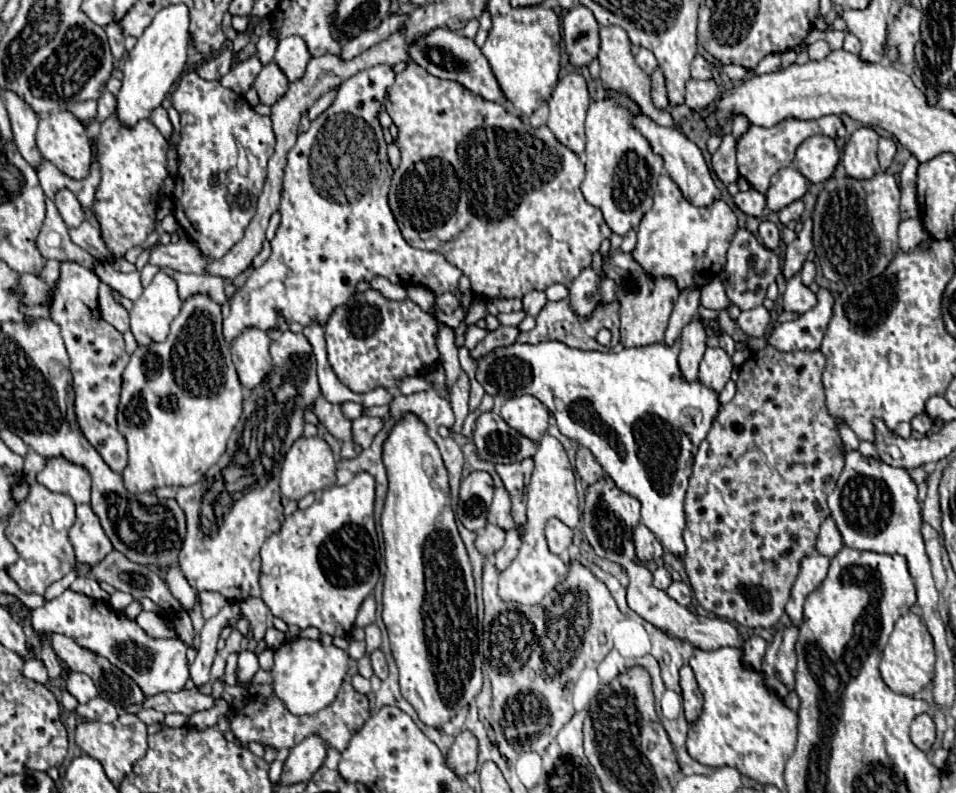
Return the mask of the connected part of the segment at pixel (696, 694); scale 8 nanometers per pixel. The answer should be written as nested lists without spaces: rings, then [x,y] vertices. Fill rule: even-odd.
[[[689,666],[681,668],[681,688],[683,688],[683,708],[685,708],[685,718],[689,724],[693,724],[701,712],[703,712],[703,696],[697,688],[695,676]]]

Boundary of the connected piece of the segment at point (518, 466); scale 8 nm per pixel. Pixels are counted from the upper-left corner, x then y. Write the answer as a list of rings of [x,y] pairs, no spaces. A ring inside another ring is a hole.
[[[525,458],[515,464],[495,464],[495,472],[503,480],[511,502],[513,502],[513,520],[515,524],[525,524],[525,488],[531,480],[531,472],[535,468],[533,458]]]

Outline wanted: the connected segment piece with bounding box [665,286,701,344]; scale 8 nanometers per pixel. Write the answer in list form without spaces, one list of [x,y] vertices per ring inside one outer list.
[[[699,286],[681,290],[681,294],[679,294],[675,306],[673,306],[671,318],[669,318],[669,328],[665,332],[665,344],[673,344],[679,338],[683,326],[697,314],[699,298],[701,298],[701,288]]]

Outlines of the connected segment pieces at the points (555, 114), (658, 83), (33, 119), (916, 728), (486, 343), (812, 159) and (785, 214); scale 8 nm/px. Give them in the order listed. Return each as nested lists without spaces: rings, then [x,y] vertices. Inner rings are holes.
[[[579,72],[563,76],[549,100],[547,128],[575,154],[585,152],[585,112],[589,108],[587,82]]]
[[[655,68],[655,72],[651,74],[651,96],[657,108],[667,108],[669,100],[667,100],[667,86],[665,86],[665,76],[661,72],[661,68]]]
[[[3,92],[5,106],[11,118],[11,128],[15,136],[15,144],[21,152],[21,156],[37,170],[43,162],[37,144],[35,144],[35,132],[37,132],[37,114],[13,92]]]
[[[919,714],[913,720],[913,724],[911,724],[911,740],[919,750],[923,750],[923,752],[931,750],[931,746],[935,742],[935,724],[933,724],[929,714]]]
[[[501,326],[499,330],[487,332],[485,340],[477,344],[475,350],[471,350],[471,356],[479,358],[479,356],[487,356],[487,352],[493,352],[495,348],[511,346],[517,342],[517,336],[519,336],[519,328],[513,328],[513,326]]]
[[[811,136],[807,138],[795,154],[793,166],[809,182],[825,182],[837,168],[843,152],[829,136]]]
[[[795,200],[795,202],[791,202],[789,206],[785,206],[781,212],[779,212],[779,220],[781,220],[781,224],[787,224],[787,222],[791,222],[791,220],[801,220],[801,216],[803,216],[803,200]]]

